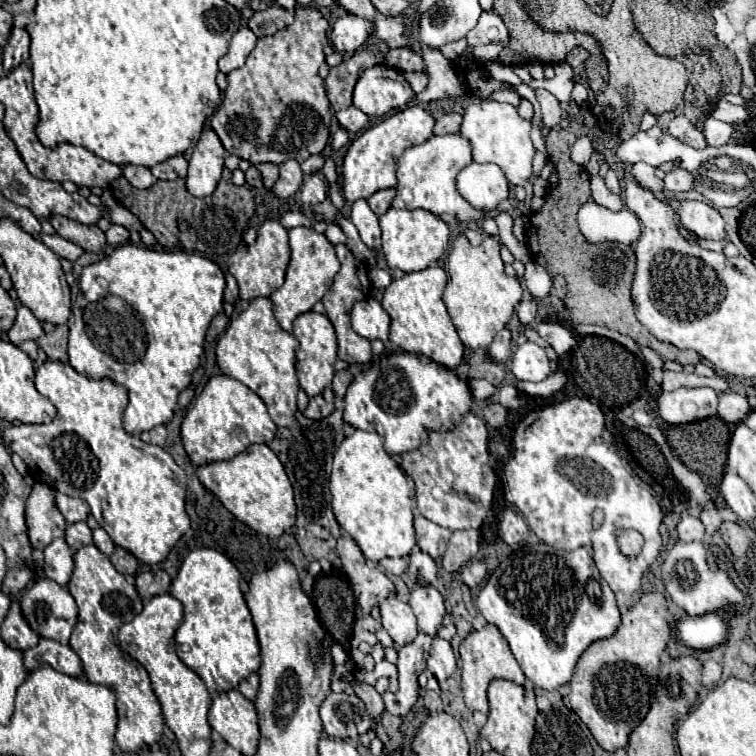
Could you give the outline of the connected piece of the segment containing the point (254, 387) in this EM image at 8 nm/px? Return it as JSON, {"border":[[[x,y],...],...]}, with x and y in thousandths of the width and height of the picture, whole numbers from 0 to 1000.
{"border":[[[343,393],[343,396],[335,396],[329,401],[329,406],[313,422],[306,422],[303,433],[290,446],[290,451],[287,451],[287,483],[298,496],[319,504],[332,517],[337,517],[351,530],[358,554],[369,565],[385,565],[388,549],[393,544],[393,517],[396,517],[396,504],[390,496],[390,464],[393,464],[393,459],[396,459],[396,451],[385,440],[380,440],[369,433],[364,414],[361,414],[361,401],[353,393]]]}

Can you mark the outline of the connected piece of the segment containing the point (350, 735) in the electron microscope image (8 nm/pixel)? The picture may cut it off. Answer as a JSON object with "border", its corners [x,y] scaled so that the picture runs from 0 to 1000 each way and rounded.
{"border":[[[435,917],[425,933],[427,964],[435,975],[448,978],[475,978],[475,967],[491,962],[483,930],[472,919],[459,917]]]}

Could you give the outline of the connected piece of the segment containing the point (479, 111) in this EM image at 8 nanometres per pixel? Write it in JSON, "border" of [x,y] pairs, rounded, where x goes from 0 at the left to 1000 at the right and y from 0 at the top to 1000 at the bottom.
{"border":[[[631,131],[612,149],[610,179],[623,189],[626,213],[660,218],[663,226],[668,229],[673,245],[679,245],[679,247],[681,245],[694,245],[702,234],[708,194],[700,184],[700,176],[702,176],[702,160],[689,157],[684,144],[673,136]]]}

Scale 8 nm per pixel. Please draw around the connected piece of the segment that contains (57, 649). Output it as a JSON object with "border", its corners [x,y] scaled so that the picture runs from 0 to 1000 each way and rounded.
{"border":[[[52,845],[52,853],[30,864],[30,877],[36,888],[44,888],[54,880],[67,880],[73,888],[91,896],[110,896],[110,882],[104,866],[70,845]]]}

